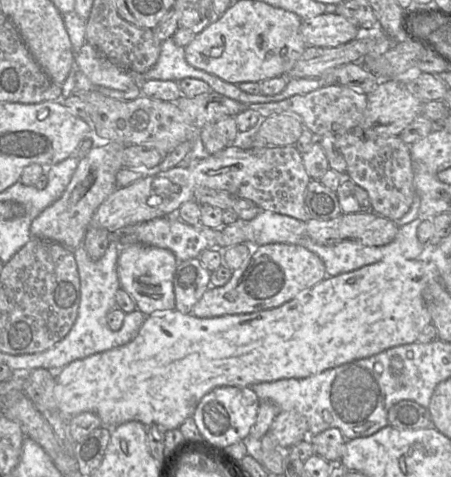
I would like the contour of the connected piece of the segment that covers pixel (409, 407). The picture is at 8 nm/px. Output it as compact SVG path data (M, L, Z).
M402 400L388 411L388 425L397 429L416 430L431 426L431 417L427 408L413 400Z

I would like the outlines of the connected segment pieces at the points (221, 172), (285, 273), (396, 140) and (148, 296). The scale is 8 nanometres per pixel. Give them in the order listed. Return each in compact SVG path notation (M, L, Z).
M227 145L223 150L194 161L188 167L177 166L117 188L96 210L89 227L103 228L116 235L135 224L174 216L183 203L194 200L195 190L199 187L227 191L234 197L252 201L262 210L306 223L311 219L305 206L305 193L310 180L302 154L294 145L249 150Z
M282 243L262 245L247 263L232 272L230 280L224 286L209 287L193 306L191 314L198 318L213 318L277 308L325 277L323 261L306 248Z
M357 131L336 135L336 142L346 161L347 175L368 193L370 209L392 221L402 218L415 197L410 146L399 137L364 137Z
M140 243L121 249L118 256L118 277L123 288L135 301L136 310L147 316L154 312L175 309L174 275L177 260L172 251Z

